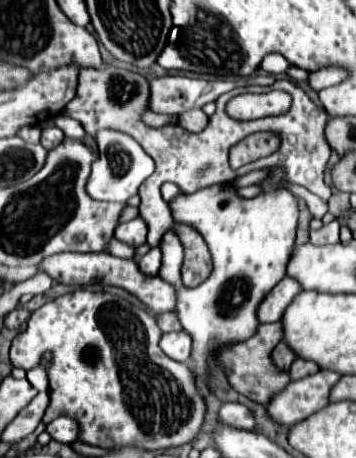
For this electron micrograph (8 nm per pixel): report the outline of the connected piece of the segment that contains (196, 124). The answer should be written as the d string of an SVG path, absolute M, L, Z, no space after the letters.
M194 110L194 112L184 112L180 118L178 118L178 124L188 130L188 132L200 132L206 128L208 124L208 116L202 112L202 110Z

